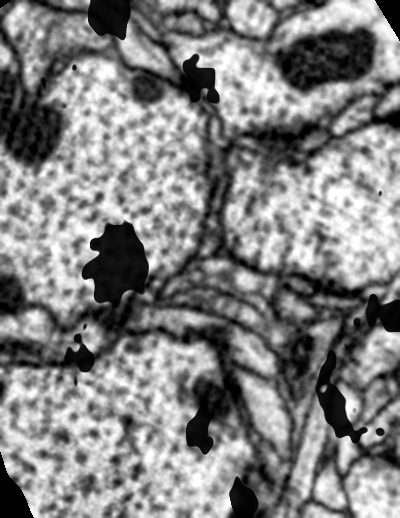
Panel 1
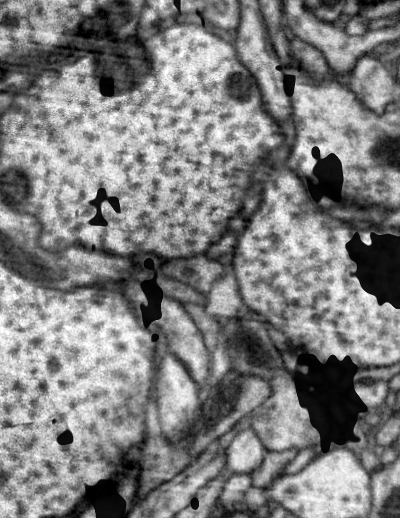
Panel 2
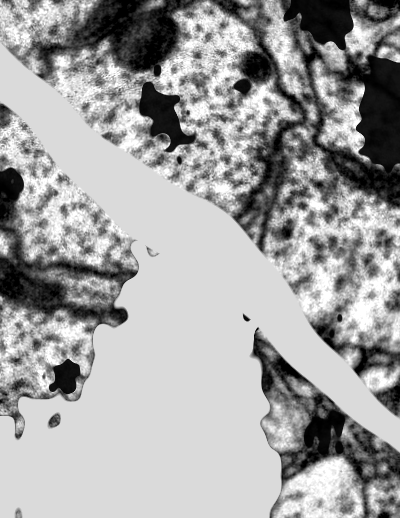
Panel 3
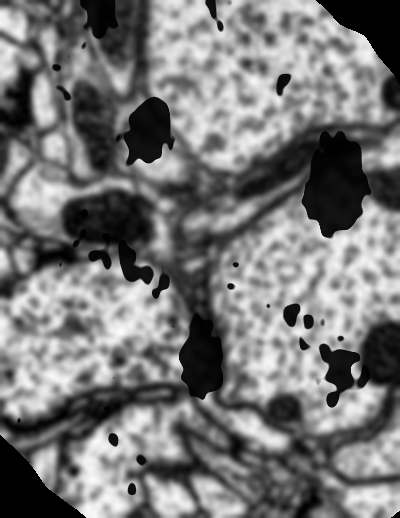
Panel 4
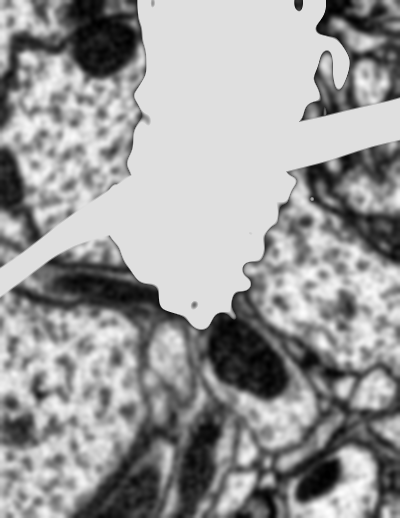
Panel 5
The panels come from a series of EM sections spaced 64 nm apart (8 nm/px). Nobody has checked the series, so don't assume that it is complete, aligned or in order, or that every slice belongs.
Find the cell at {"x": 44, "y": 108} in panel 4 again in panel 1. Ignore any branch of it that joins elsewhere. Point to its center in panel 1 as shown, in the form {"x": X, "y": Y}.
{"x": 328, "y": 489}

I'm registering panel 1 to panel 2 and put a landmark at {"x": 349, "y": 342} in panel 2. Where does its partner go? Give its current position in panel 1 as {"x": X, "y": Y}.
{"x": 370, "y": 252}

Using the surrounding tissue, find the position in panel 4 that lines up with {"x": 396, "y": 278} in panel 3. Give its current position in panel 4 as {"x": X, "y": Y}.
{"x": 40, "y": 340}

